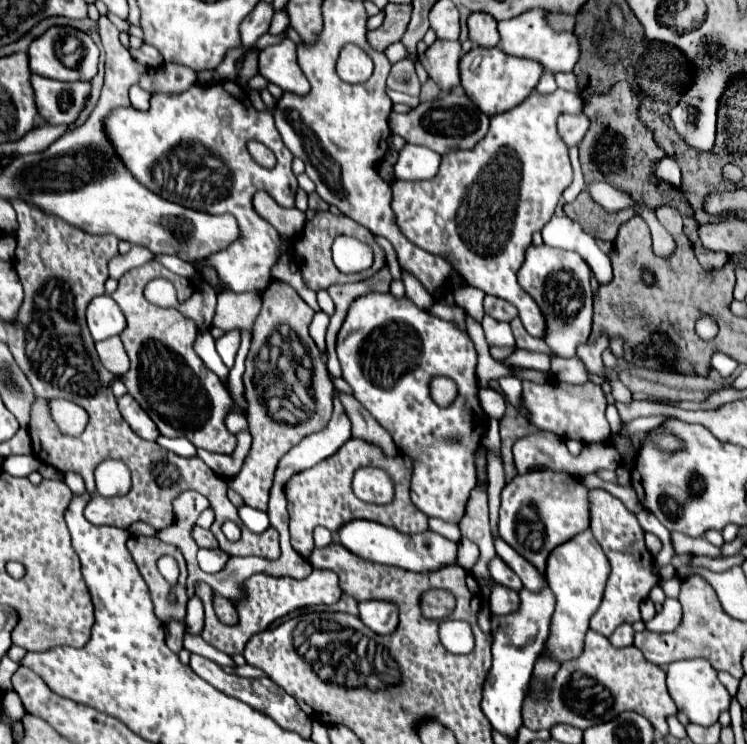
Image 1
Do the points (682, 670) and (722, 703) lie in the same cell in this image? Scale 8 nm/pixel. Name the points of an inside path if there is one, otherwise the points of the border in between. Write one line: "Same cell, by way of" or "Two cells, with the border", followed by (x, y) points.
Same cell, by way of (717, 695)

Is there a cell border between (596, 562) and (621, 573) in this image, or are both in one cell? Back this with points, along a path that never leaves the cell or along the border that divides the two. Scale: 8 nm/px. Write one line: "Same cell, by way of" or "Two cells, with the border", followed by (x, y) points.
Two cells, with the border (589, 628), (592, 615), (600, 608), (606, 583), (611, 573), (610, 562), (602, 546), (596, 541), (594, 534), (590, 531), (590, 528)

